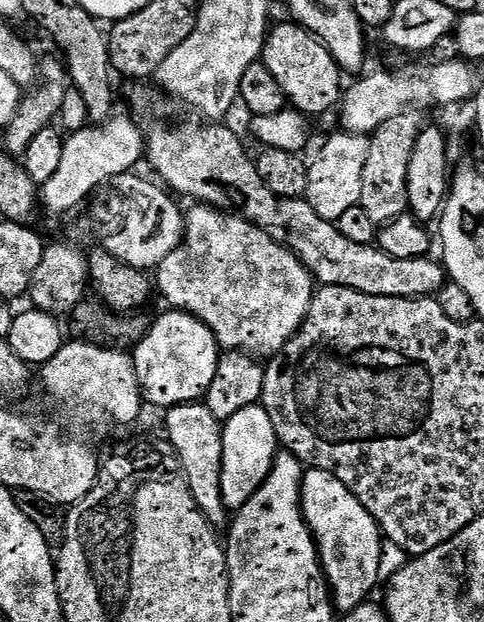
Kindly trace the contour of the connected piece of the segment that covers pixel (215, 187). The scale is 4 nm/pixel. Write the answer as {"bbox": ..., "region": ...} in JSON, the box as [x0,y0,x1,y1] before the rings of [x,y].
{"bbox":[128,83,447,297],"region":[[[149,83],[134,85],[137,86],[129,93],[130,107],[128,108],[142,130],[147,131],[147,161],[153,164],[154,171],[158,173],[156,176],[174,194],[182,193],[185,197],[194,197],[192,199],[194,202],[212,205],[222,211],[241,211],[241,208],[245,208],[243,210],[245,220],[252,225],[258,225],[264,233],[271,235],[280,245],[292,251],[321,285],[338,285],[354,289],[363,295],[380,297],[433,297],[446,285],[447,274],[440,260],[433,261],[432,256],[419,259],[391,259],[391,255],[377,248],[376,244],[351,243],[351,239],[347,239],[347,235],[339,232],[334,222],[320,217],[315,207],[309,205],[308,200],[300,197],[287,199],[275,195],[275,191],[270,191],[263,183],[263,179],[259,179],[256,160],[245,154],[244,143],[225,126],[225,123],[176,125],[175,122],[169,121],[169,116],[173,113],[173,105],[175,106],[174,98],[152,84],[149,86]]]}

